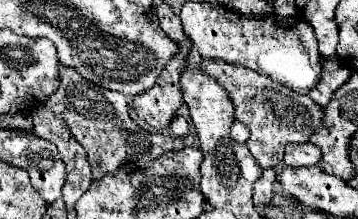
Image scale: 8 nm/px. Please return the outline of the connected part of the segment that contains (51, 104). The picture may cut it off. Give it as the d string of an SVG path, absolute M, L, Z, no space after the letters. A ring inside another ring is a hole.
M60 67L60 89L44 103L56 115L64 117L72 129L76 141L86 149L92 167L92 177L100 179L106 173L116 171L120 165L130 161L152 161L172 149L182 149L184 141L180 137L170 137L162 133L150 133L138 127L130 115L128 107L116 105L116 99L126 99L118 91L108 91L86 81L76 69Z

